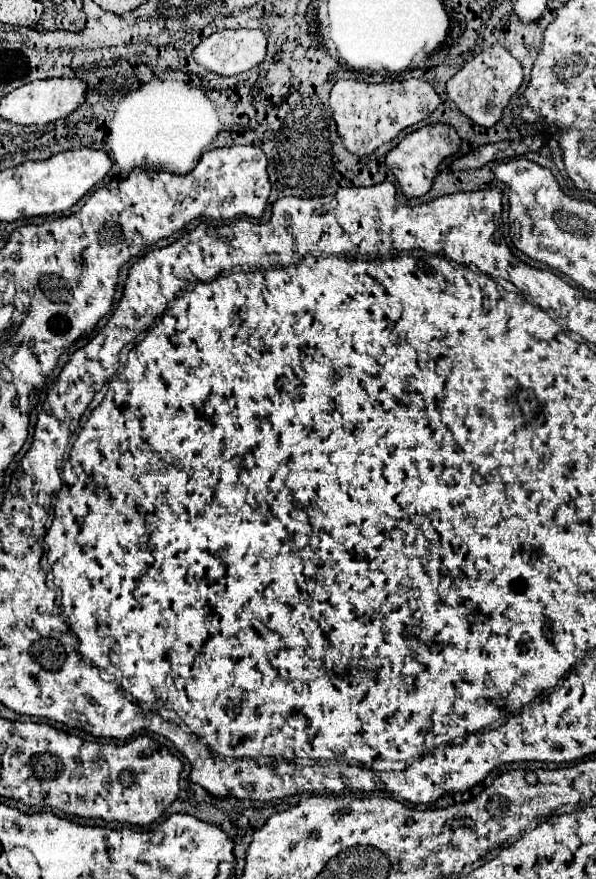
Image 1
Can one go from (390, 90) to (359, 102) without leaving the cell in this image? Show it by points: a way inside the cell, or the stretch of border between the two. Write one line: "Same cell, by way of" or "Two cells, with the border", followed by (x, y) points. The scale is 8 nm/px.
Same cell, by way of (374, 103)

